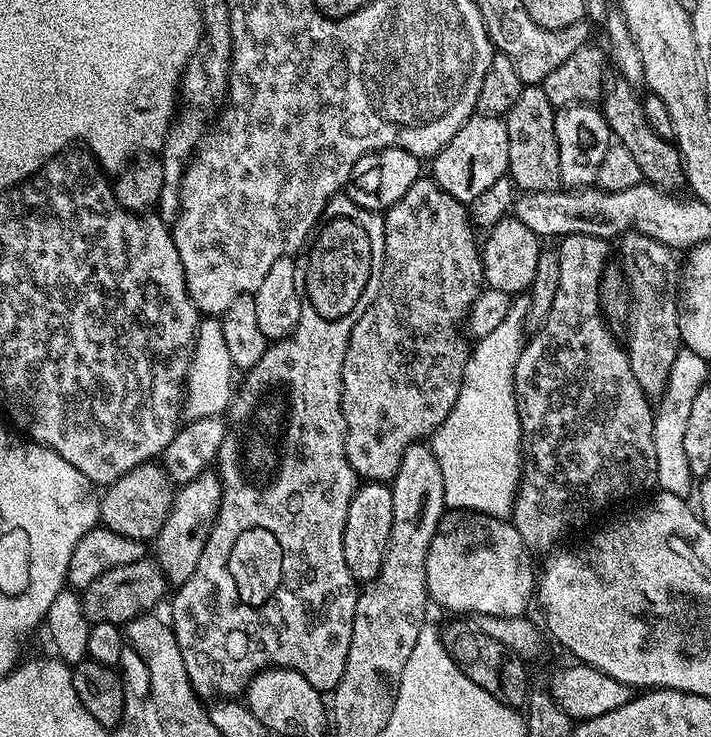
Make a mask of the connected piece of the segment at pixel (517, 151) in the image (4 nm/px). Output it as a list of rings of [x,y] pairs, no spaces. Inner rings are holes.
[[[529,84],[518,94],[518,102],[510,106],[508,115],[503,117],[506,134],[510,134],[510,162],[508,176],[520,187],[521,193],[555,192],[561,187],[558,170],[558,138],[554,138],[554,118],[557,109],[553,108],[550,98],[546,98],[546,90],[539,84]]]

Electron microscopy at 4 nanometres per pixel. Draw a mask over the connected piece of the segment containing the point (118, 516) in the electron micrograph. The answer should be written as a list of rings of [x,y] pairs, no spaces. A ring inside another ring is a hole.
[[[156,462],[139,464],[103,489],[100,496],[100,524],[114,530],[114,534],[122,534],[122,538],[155,541],[172,509],[173,495],[174,485],[166,469]]]

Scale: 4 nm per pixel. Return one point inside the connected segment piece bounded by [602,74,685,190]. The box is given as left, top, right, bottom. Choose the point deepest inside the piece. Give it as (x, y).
(659, 159)

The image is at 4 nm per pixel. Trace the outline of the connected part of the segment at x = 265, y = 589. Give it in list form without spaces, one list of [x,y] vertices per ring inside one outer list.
[[[319,303],[315,304],[314,312],[312,312],[306,304],[306,308],[302,308],[300,321],[296,329],[292,331],[292,335],[285,340],[269,343],[262,358],[258,358],[253,368],[247,369],[245,376],[248,377],[245,378],[241,388],[239,385],[230,405],[230,417],[232,416],[236,425],[233,428],[231,425],[227,429],[223,451],[236,456],[245,448],[248,451],[248,464],[222,465],[221,463],[219,465],[222,506],[218,510],[216,525],[206,542],[206,550],[202,550],[202,558],[198,558],[198,566],[194,566],[194,574],[190,574],[185,584],[175,589],[176,597],[172,600],[172,620],[170,619],[170,627],[176,636],[178,650],[182,650],[188,681],[192,683],[193,691],[201,698],[239,697],[257,672],[271,667],[292,668],[298,674],[302,674],[306,682],[310,682],[310,686],[314,686],[322,694],[328,694],[336,689],[342,678],[342,672],[346,670],[346,658],[350,654],[350,636],[354,626],[358,582],[346,566],[346,554],[342,550],[342,542],[346,526],[346,510],[350,510],[350,502],[358,487],[358,477],[346,458],[344,419],[340,403],[342,402],[342,362],[346,354],[346,346],[350,342],[353,317],[341,314],[336,319],[336,324],[330,324],[330,322],[324,322],[322,314],[320,316],[316,314],[319,306]]]

